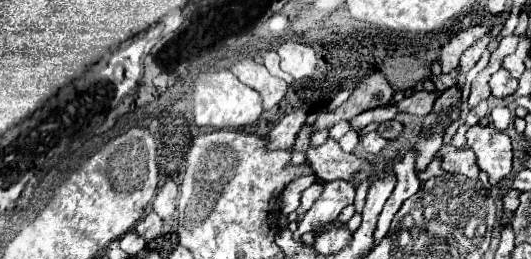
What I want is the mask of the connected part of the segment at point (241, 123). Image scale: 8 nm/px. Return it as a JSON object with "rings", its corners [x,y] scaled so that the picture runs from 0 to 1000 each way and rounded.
{"rings":[[[429,266],[373,290],[365,313],[362,382],[365,382],[365,467],[373,490],[388,498],[456,498],[463,483],[482,475],[493,436],[490,359],[448,313],[448,297],[437,290]]]}

